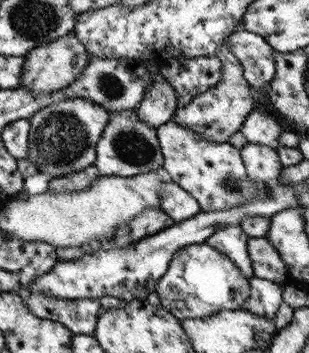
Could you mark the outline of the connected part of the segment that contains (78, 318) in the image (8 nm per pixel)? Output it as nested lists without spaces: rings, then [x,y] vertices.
[[[34,293],[24,298],[23,303],[36,318],[60,323],[73,334],[91,336],[98,315],[121,307],[124,301],[107,295],[97,299],[59,299],[53,295]]]

